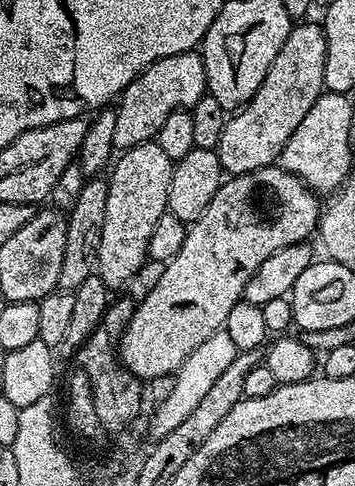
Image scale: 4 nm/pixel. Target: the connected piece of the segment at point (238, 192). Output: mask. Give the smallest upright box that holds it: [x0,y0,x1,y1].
[119,163,323,382]

